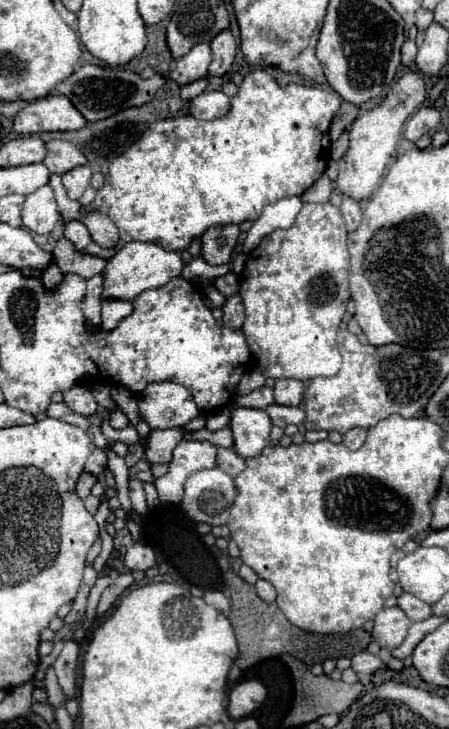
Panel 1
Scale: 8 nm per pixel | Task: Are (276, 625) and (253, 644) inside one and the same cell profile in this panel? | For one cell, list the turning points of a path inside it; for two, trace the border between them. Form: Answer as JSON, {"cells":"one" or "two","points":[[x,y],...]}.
{"cells":"one","points":[[264,636]]}

